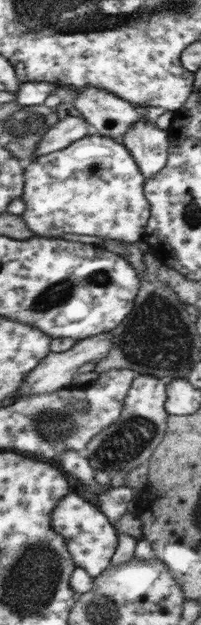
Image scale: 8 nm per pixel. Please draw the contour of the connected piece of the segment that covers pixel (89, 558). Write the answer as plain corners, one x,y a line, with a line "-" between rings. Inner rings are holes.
69,493
56,504
51,524
53,530
66,539
66,547
70,551
72,561
77,567
86,570
91,577
100,576
111,564
111,558
118,546
117,531
96,505
76,493

